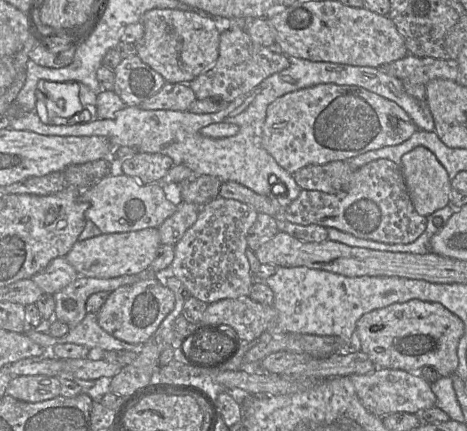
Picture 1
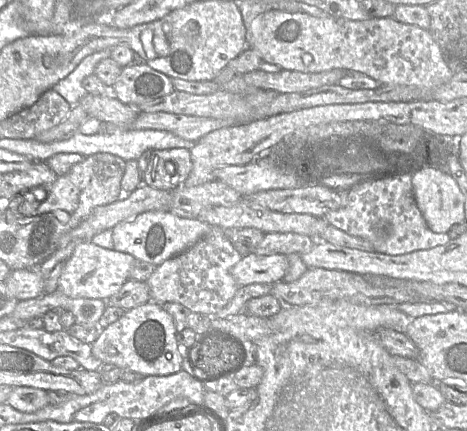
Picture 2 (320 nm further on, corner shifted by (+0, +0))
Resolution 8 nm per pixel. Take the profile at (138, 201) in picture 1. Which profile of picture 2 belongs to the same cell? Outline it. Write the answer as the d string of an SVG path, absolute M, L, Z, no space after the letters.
M148 211L112 228L114 250L132 255L136 260L159 266L187 250L203 238L212 226L199 219L183 218L169 211Z

